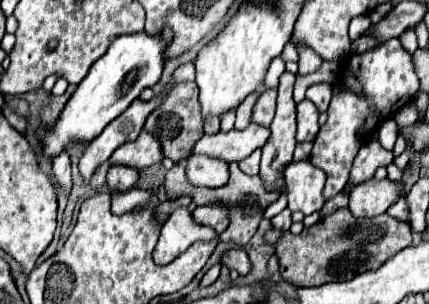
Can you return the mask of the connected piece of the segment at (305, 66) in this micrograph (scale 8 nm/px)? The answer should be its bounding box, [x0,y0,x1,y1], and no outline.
[298,48,322,74]

